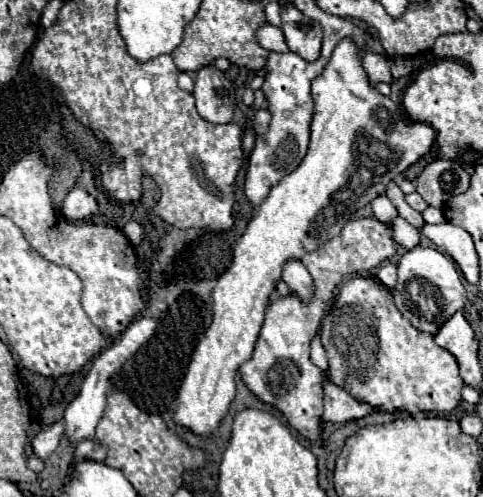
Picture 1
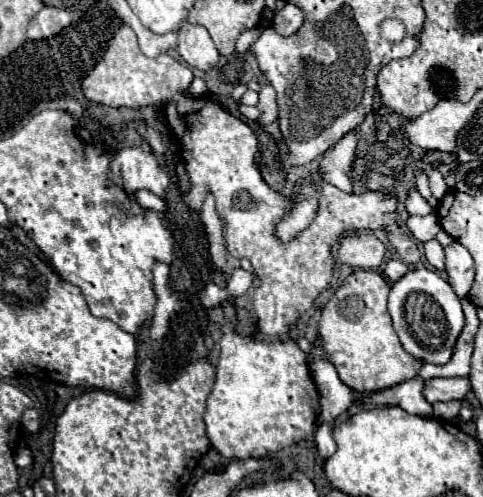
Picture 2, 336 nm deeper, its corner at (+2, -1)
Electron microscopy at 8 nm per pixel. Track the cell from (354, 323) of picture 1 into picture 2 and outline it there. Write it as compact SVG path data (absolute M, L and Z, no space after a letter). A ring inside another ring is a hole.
M354 271L346 281L334 291L318 323L320 345L326 353L326 359L336 367L342 383L356 391L382 391L412 379L422 369L422 363L414 363L412 355L402 351L398 335L390 323L386 309L386 299L390 285L376 271Z

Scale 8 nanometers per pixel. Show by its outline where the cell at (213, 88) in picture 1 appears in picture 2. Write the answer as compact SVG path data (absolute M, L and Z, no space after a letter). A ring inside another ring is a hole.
M188 21L182 23L182 27L178 29L178 47L176 49L188 65L192 65L200 71L212 69L220 59L220 53L214 47L206 27L194 25Z

